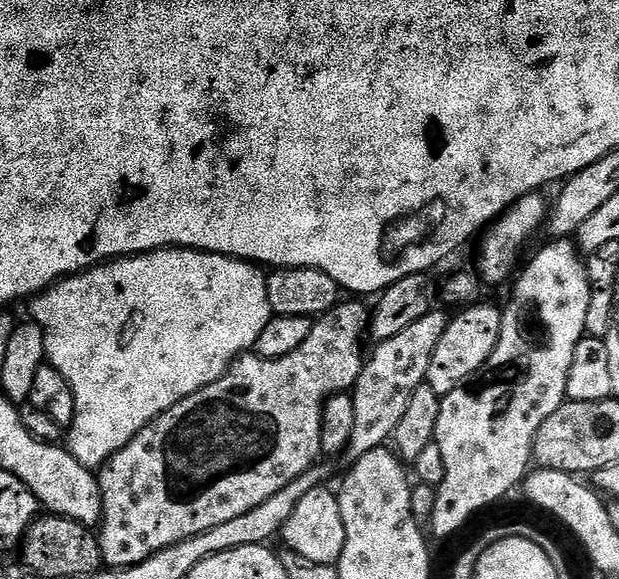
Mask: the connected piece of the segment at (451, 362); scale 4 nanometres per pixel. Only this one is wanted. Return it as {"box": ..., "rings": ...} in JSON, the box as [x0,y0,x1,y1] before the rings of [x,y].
{"box":[425,303,502,399],"rings":[[[480,303],[460,308],[456,317],[448,320],[445,331],[437,343],[437,351],[433,351],[433,360],[429,362],[429,371],[425,384],[433,387],[442,399],[454,389],[464,388],[471,376],[482,374],[487,368],[487,361],[497,347],[497,339],[501,335],[502,312],[498,308]]]}

